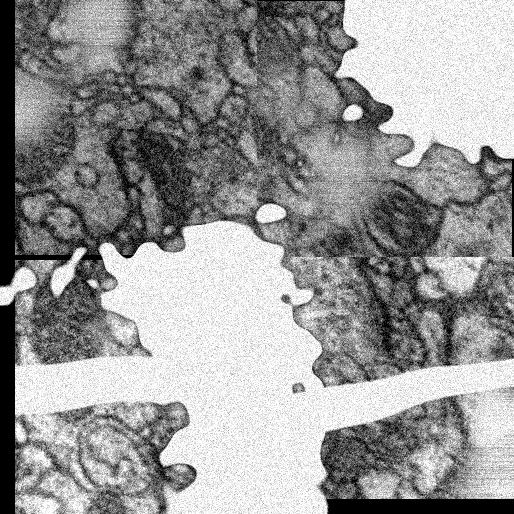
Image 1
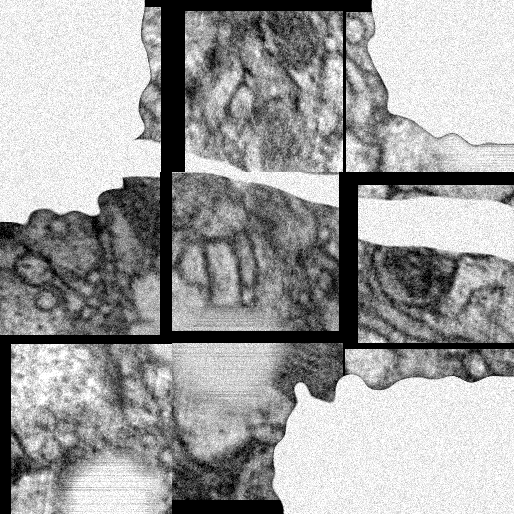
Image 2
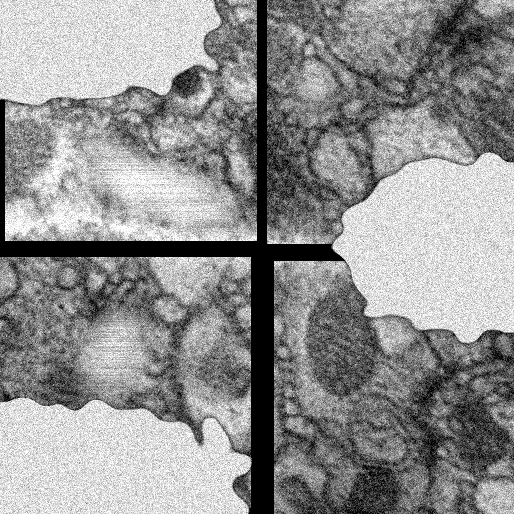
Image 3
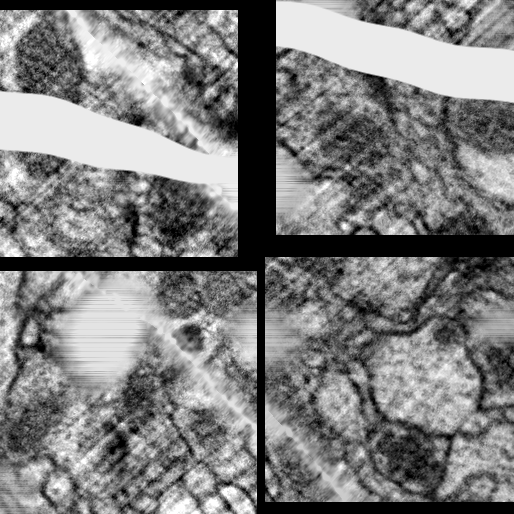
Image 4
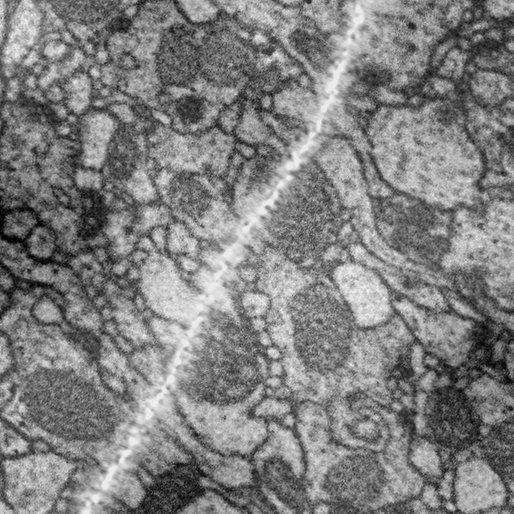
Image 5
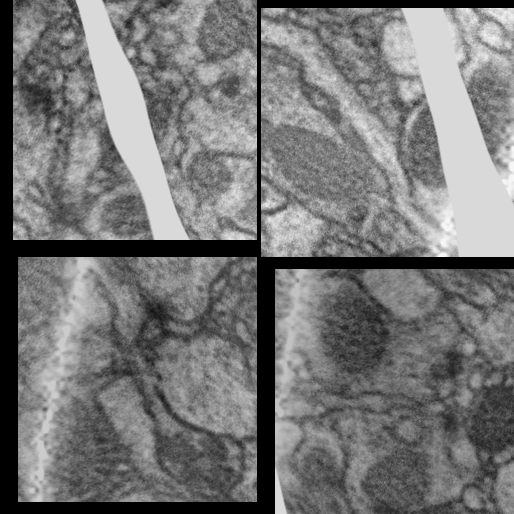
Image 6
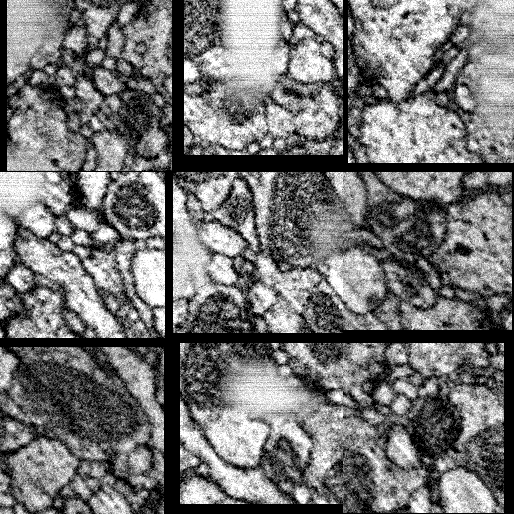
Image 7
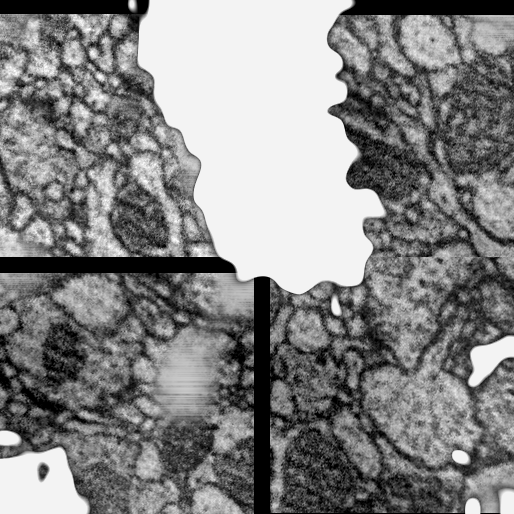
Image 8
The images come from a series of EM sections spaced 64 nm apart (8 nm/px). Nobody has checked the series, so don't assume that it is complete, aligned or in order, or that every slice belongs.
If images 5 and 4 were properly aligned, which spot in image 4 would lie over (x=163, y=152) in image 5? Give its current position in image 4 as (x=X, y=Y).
(x=180, y=387)

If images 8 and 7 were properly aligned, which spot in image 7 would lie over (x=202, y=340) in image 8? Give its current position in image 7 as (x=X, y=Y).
(x=461, y=311)

